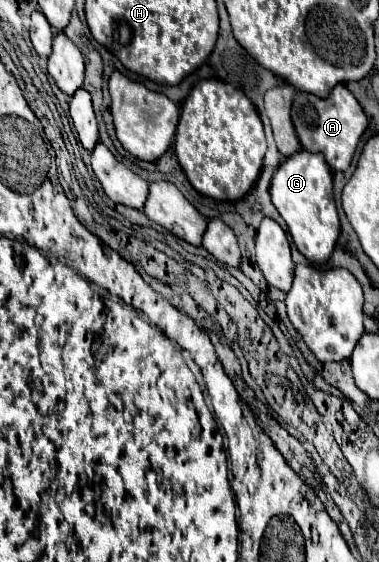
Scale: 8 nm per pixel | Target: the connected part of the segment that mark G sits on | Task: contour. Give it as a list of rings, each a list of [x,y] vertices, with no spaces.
[[[302,149],[290,155],[276,169],[270,185],[270,195],[274,207],[286,221],[298,251],[312,263],[328,261],[340,235],[340,221],[332,193],[332,171],[326,165],[322,153],[310,153]]]

